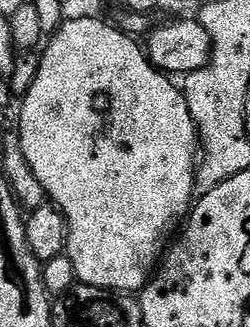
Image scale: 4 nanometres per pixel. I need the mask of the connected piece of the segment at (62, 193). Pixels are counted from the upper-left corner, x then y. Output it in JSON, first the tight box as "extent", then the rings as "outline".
{"extent":[19,16,200,293],"outline":[[[83,16],[80,20],[64,19],[58,32],[46,41],[42,49],[37,78],[21,100],[23,109],[19,112],[19,148],[23,151],[23,160],[27,163],[28,170],[35,175],[36,182],[47,191],[46,199],[63,211],[67,223],[65,254],[73,262],[78,283],[97,286],[110,292],[142,293],[160,263],[161,253],[165,248],[163,239],[167,236],[167,228],[173,227],[179,219],[180,223],[193,207],[193,201],[197,196],[195,174],[197,153],[200,151],[199,131],[195,129],[193,114],[189,114],[189,106],[183,97],[182,87],[171,80],[174,79],[168,73],[160,72],[148,60],[146,51],[140,45],[138,48],[125,33],[118,32],[113,25],[106,24],[103,20],[94,20],[91,16]]]}

